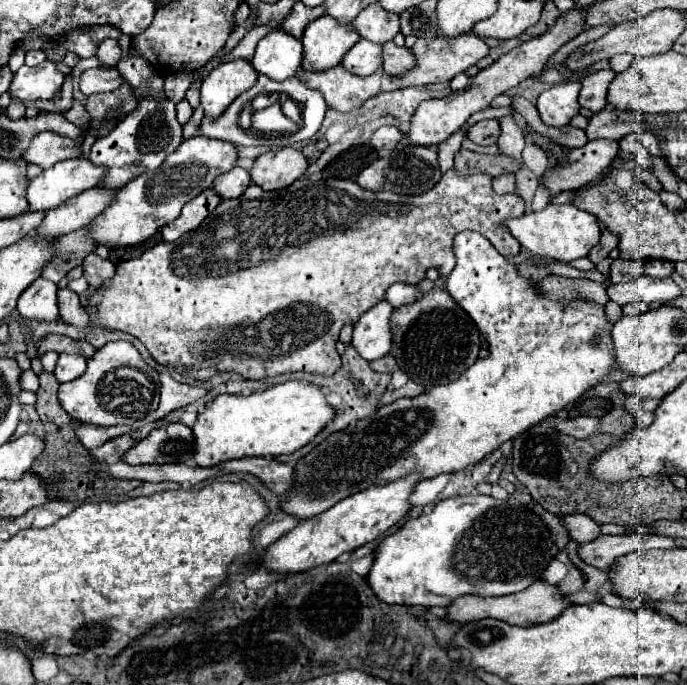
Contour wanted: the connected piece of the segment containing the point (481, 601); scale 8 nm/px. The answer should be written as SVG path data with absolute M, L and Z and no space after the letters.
M537 580L529 588L517 592L517 594L511 594L511 596L487 596L487 598L483 598L483 596L461 596L449 606L447 620L471 622L471 620L495 618L495 620L503 620L503 622L509 622L515 626L531 626L531 624L543 624L543 622L555 620L569 606L571 606L571 602L559 590L557 584Z

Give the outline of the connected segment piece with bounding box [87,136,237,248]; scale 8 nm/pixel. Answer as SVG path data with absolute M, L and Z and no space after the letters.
M195 136L183 140L181 146L175 152L171 152L159 168L149 170L139 178L127 182L123 188L119 188L111 204L87 226L87 234L95 244L107 248L135 246L153 236L161 226L173 222L181 214L181 208L191 198L211 188L213 180L219 174L229 172L235 164L237 164L237 150L231 142L207 136Z

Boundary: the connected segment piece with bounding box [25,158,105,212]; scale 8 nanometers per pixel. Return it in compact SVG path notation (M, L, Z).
M87 158L57 162L29 182L25 196L29 202L29 210L51 210L81 194L83 190L93 188L103 178L103 174L105 172L99 166L93 166Z

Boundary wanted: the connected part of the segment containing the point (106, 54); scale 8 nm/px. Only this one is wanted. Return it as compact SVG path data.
M111 38L103 40L103 42L99 44L97 58L99 58L99 62L103 62L105 66L115 66L115 64L119 62L119 58L121 58L121 48L119 48L117 40L111 40Z

